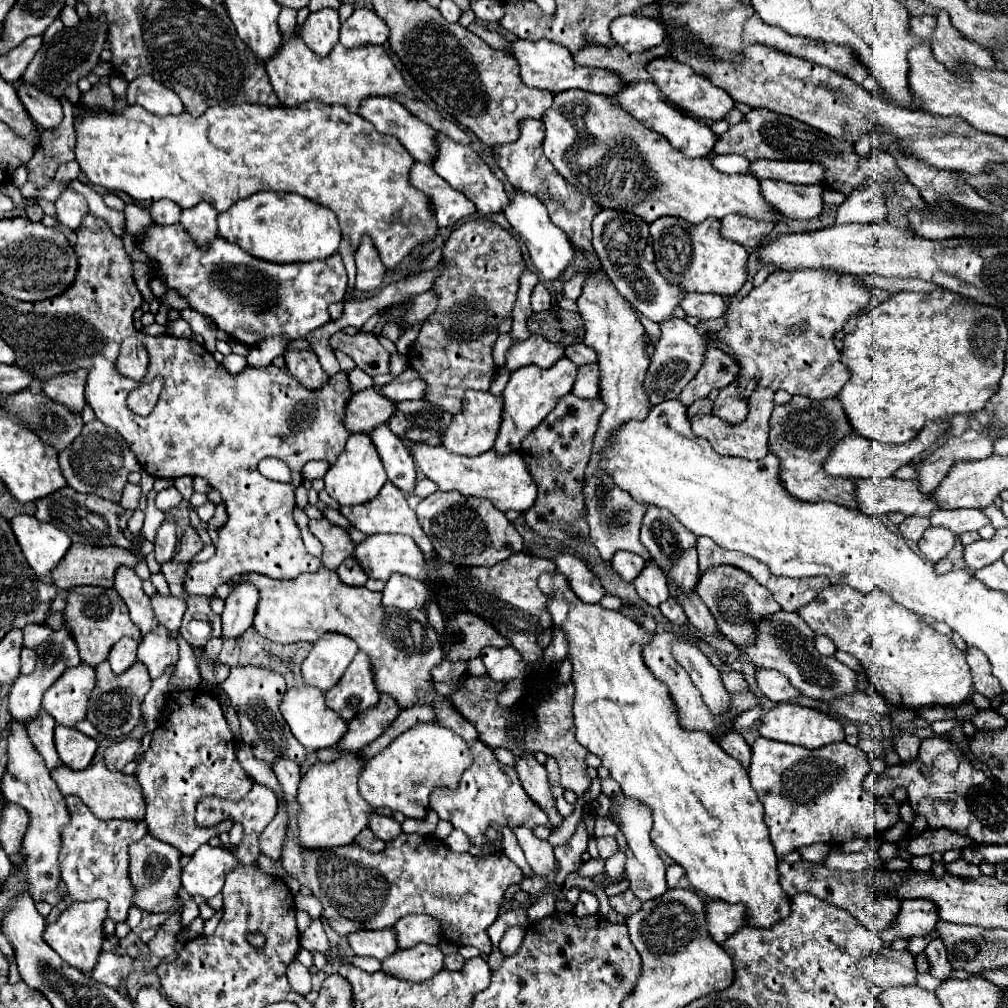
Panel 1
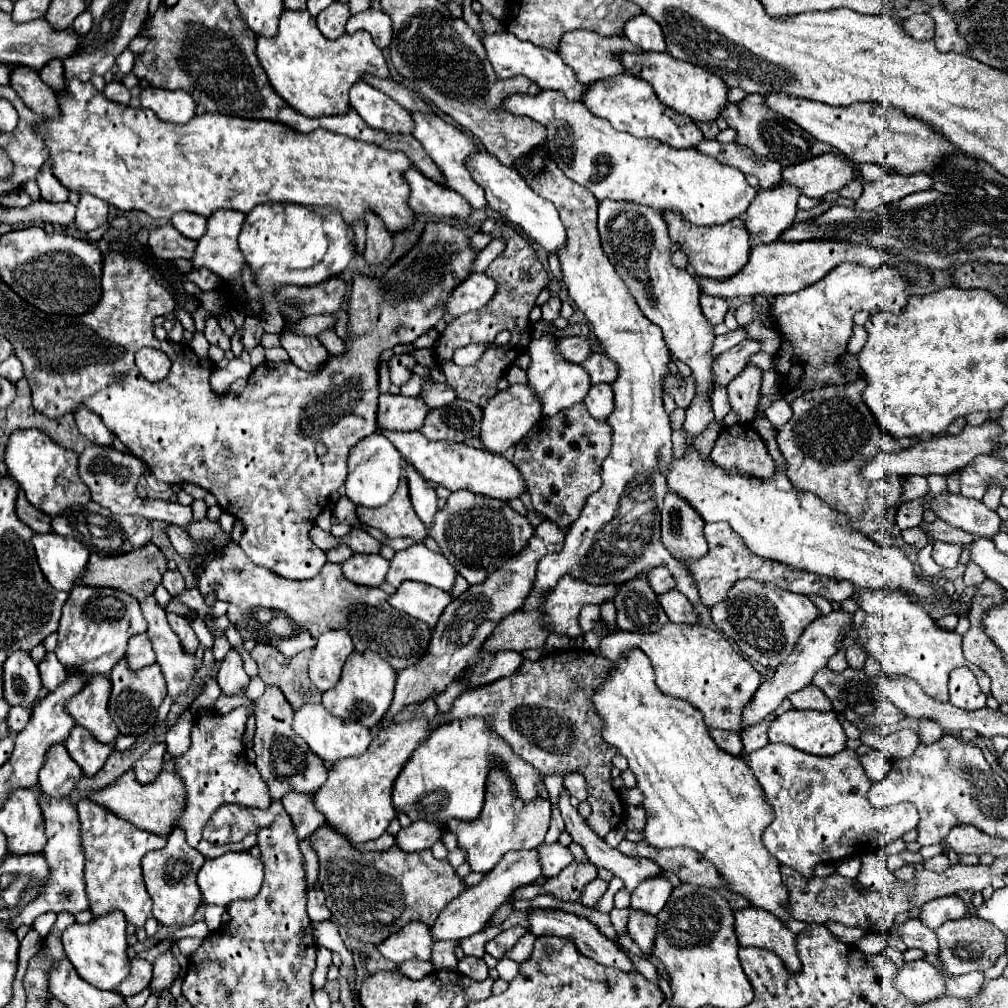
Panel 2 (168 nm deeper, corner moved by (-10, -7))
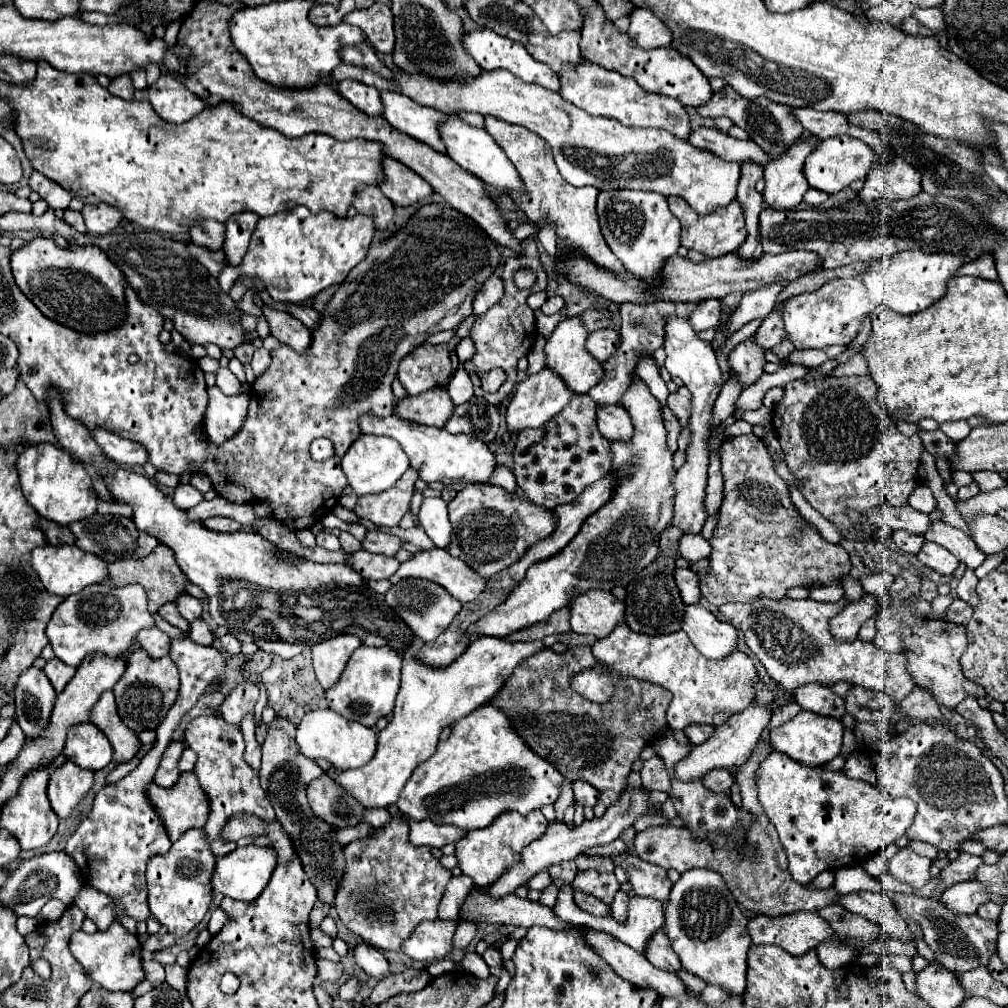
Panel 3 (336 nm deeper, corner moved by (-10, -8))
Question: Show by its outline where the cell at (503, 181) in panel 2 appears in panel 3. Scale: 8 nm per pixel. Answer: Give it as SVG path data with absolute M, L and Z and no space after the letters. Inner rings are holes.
M450 115L442 125L438 125L438 131L440 131L440 137L444 141L446 155L452 157L460 167L464 167L466 171L470 171L472 175L482 179L484 183L494 185L496 195L506 195L510 191L524 191L524 185L522 185L514 165L510 163L510 159L506 157L502 147L494 141L494 137L490 137L490 133L486 133L484 129L468 125L466 121L462 121L456 115Z

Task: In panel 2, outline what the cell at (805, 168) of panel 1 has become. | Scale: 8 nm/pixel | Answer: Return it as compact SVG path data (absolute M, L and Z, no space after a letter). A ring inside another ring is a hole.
M826 154L826 156L816 156L814 160L806 160L802 164L790 166L782 170L782 178L796 186L804 196L810 198L824 198L828 192L838 192L840 188L844 188L850 180L852 180L852 164L846 158L834 156L834 154Z

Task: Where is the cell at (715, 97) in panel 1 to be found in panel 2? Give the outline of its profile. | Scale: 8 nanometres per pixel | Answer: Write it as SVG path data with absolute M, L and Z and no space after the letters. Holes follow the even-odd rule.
M668 52L622 54L622 64L628 68L628 72L652 84L654 92L666 106L684 116L690 116L694 122L714 122L720 116L722 108L726 108L728 104L728 86L724 80L720 80L712 72L706 72L704 68L674 60Z

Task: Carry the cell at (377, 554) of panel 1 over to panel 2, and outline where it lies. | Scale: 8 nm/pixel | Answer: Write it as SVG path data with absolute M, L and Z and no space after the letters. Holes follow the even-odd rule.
M414 544L410 548L396 550L394 558L390 560L386 582L398 588L404 580L416 580L450 592L454 576L456 570L442 554L430 552L424 544Z

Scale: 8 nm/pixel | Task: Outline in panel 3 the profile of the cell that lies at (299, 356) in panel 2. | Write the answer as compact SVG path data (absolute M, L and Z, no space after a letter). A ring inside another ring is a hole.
M262 307L262 315L266 317L268 325L270 325L270 333L290 345L292 349L296 349L298 353L304 353L312 341L312 333L310 329L306 329L306 325L302 325L302 321L298 321L296 317L292 317L286 311L278 311L272 307Z

